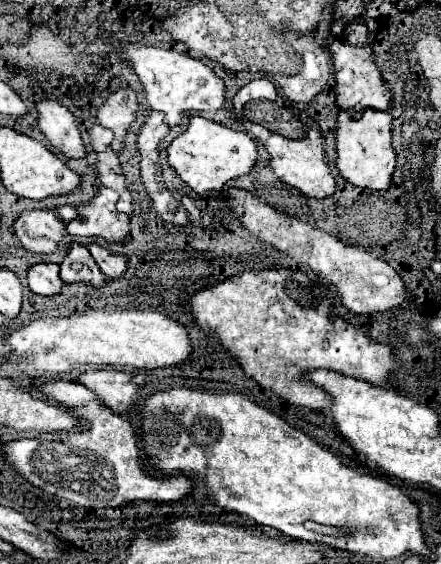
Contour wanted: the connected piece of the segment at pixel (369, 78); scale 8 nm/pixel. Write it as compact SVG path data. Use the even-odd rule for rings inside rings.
M347 23L345 25L345 37L343 39L329 39L327 47L329 53L333 57L333 67L335 67L335 103L339 109L343 109L345 113L349 113L353 119L361 117L361 113L371 107L371 109L379 109L385 111L389 109L389 99L391 93L389 89L383 85L381 81L381 73L379 69L373 65L371 61L371 49L367 43L367 29L361 23Z

